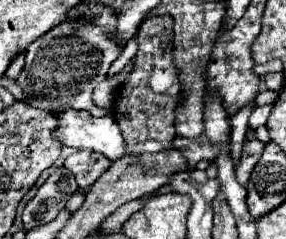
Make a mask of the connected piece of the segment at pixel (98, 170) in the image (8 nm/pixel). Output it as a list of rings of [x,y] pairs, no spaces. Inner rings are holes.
[[[75,151],[65,159],[65,167],[75,175],[79,189],[87,191],[93,181],[97,181],[97,175],[101,175],[111,163],[101,157],[101,153],[93,151]]]

